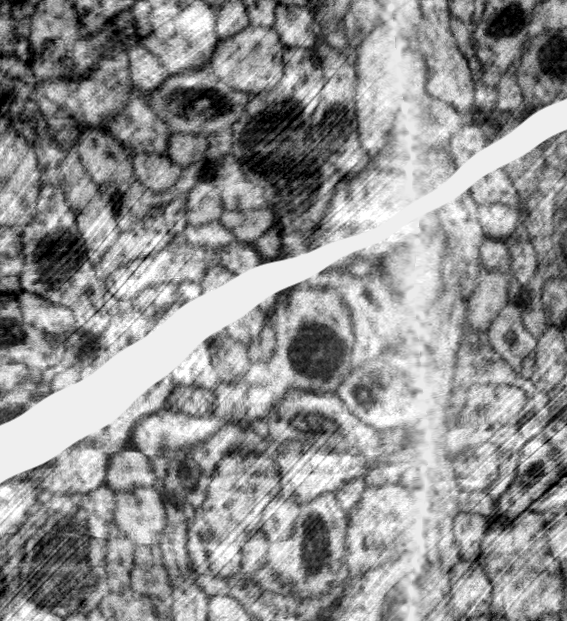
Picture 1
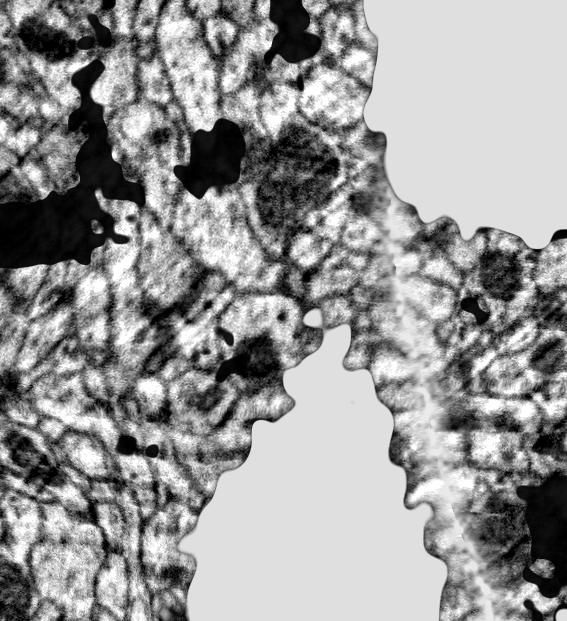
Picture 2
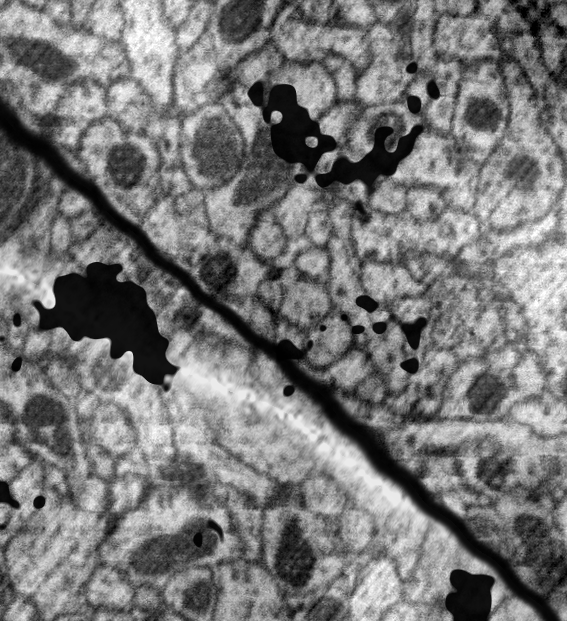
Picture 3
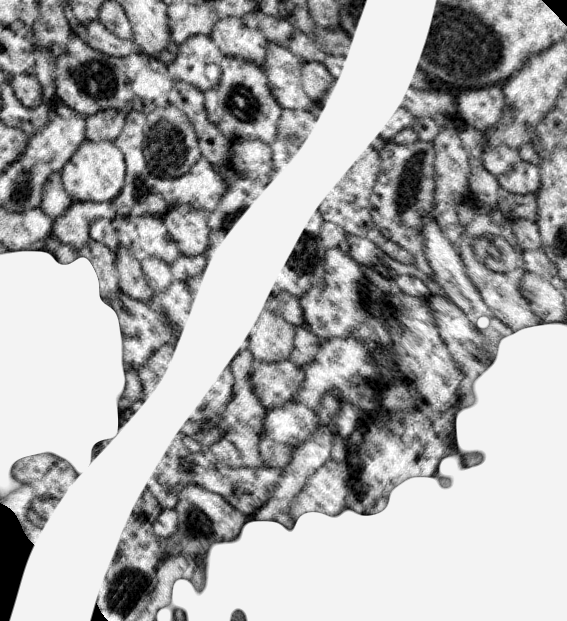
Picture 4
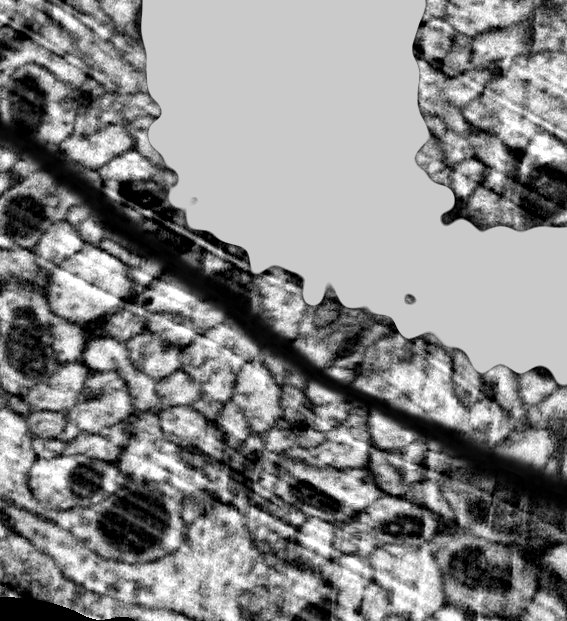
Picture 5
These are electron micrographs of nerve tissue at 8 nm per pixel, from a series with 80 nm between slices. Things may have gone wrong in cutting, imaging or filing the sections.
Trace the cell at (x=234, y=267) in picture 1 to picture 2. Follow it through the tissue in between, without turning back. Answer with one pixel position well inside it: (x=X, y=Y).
(x=319, y=285)

